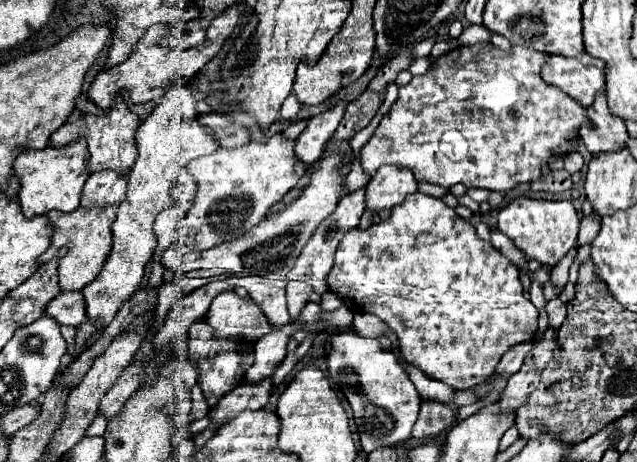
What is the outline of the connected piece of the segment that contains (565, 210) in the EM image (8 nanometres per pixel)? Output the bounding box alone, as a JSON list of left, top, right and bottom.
[497,198,579,266]

